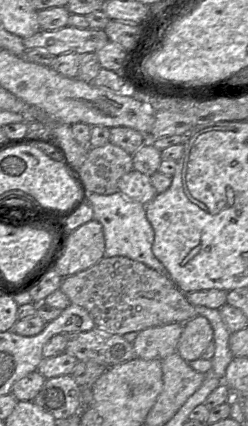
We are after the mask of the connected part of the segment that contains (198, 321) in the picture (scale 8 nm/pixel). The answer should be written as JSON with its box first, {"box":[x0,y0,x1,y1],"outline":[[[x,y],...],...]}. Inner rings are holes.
{"box":[177,315,212,362],"outline":[[[198,315],[183,324],[177,352],[187,362],[200,359],[212,340],[211,324],[204,316]]]}

